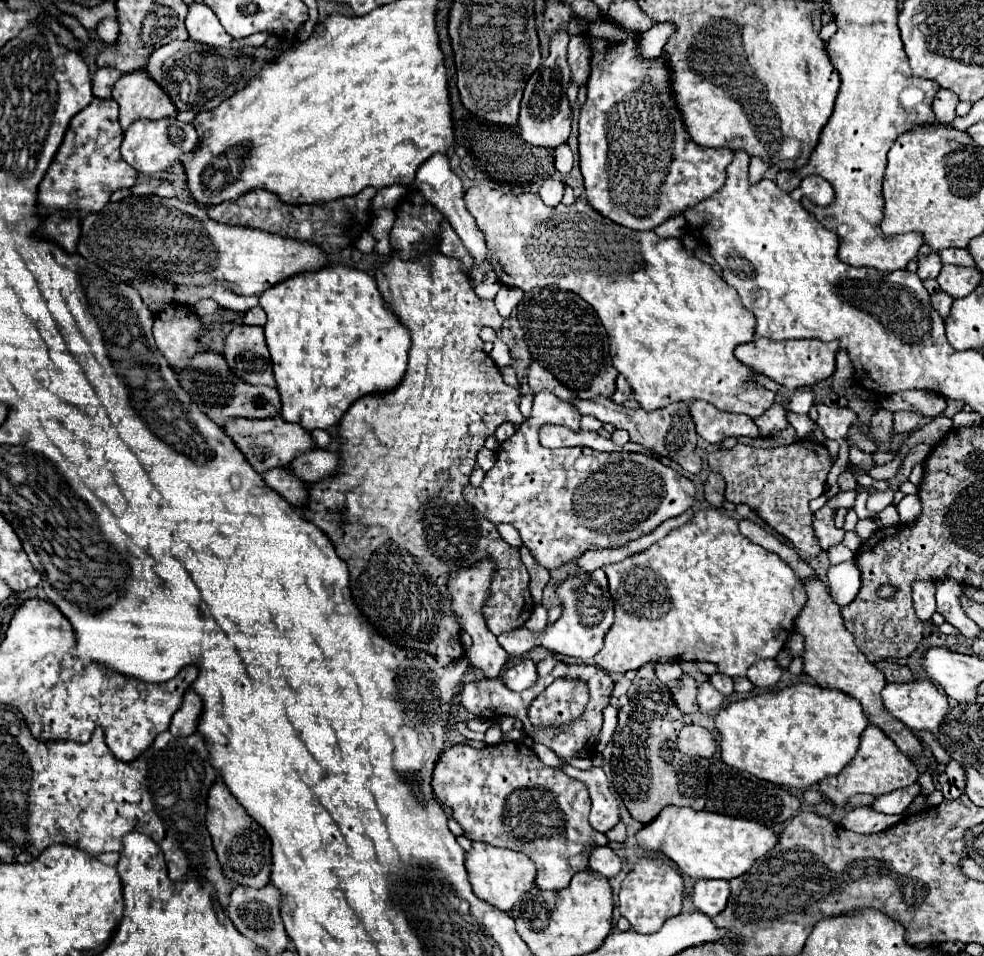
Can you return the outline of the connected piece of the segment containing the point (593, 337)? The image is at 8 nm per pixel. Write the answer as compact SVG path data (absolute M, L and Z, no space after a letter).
M555 286L525 292L517 306L517 320L525 332L531 358L543 364L575 398L591 400L597 396L613 396L617 370L611 364L607 332L595 310L581 296Z

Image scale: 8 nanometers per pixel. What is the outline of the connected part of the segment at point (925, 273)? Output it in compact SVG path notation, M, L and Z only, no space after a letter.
M931 252L931 254L927 254L927 256L921 256L917 264L919 264L917 276L919 276L921 280L929 280L929 278L939 276L939 272L941 272L941 268L943 268L941 258L939 258L937 252Z

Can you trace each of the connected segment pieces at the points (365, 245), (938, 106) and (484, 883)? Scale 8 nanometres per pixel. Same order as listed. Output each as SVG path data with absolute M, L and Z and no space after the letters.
M363 232L355 246L357 246L357 250L361 250L363 254L369 254L369 252L373 252L373 248L375 248L375 238L373 238L369 232Z
M939 90L935 94L931 108L933 108L933 112L941 124L949 124L951 120L955 120L957 102L959 102L959 98L955 94L951 94L949 90Z
M473 842L471 850L465 854L465 868L475 896L503 912L509 912L509 908L521 900L523 892L529 892L535 886L535 864L531 864L529 856L515 850L491 846L487 842Z

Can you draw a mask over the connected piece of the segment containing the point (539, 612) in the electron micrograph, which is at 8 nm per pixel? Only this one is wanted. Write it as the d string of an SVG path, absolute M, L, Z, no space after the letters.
M537 606L525 626L527 626L529 630L533 630L533 632L541 632L541 630L547 626L547 610L545 610L543 606Z

